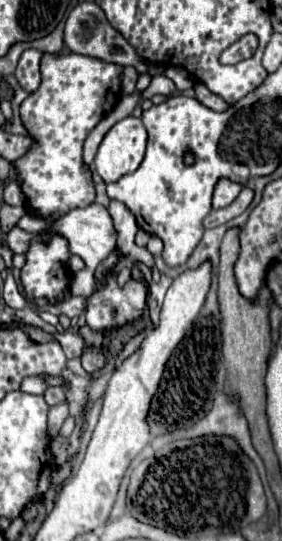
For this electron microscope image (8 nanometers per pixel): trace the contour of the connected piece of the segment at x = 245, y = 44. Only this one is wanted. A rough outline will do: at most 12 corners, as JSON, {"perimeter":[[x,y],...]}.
{"perimeter":[[242,36],[228,46],[220,62],[236,64],[256,52],[258,38]]}

